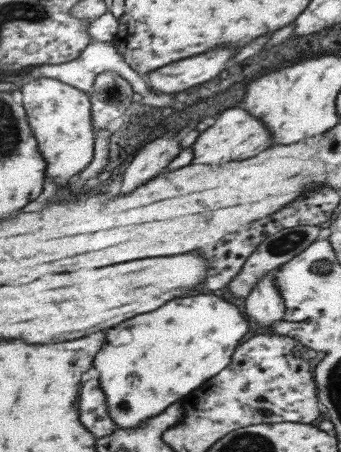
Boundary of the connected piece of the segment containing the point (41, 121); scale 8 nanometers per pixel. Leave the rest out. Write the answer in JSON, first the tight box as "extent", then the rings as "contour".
{"extent":[21,78,95,186],"contour":[[[37,78],[21,84],[23,110],[37,140],[37,150],[45,162],[45,176],[53,184],[65,186],[71,176],[79,176],[95,154],[95,128],[91,124],[91,102],[85,92],[51,78]]]}

